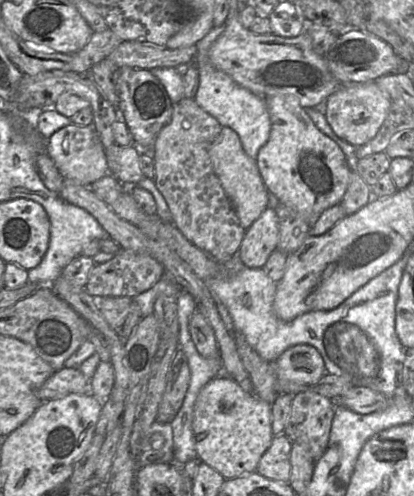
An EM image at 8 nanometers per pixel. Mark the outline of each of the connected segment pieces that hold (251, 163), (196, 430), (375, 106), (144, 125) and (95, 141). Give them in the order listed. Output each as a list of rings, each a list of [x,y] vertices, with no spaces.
[[[222,127],[209,154],[214,172],[235,209],[240,225],[246,231],[273,203],[272,195],[261,178],[256,160],[245,153],[238,134],[229,127]]]
[[[228,376],[212,379],[201,389],[194,405],[192,429],[197,458],[225,479],[255,472],[274,438],[271,408],[271,404],[245,392]]]
[[[374,81],[344,85],[326,99],[325,117],[339,138],[359,147],[376,136],[388,115],[391,101]]]
[[[118,68],[119,115],[127,124],[136,147],[151,153],[155,140],[173,113],[173,104],[160,80],[148,69]]]
[[[72,122],[63,127],[46,140],[45,152],[53,160],[64,179],[73,180],[80,185],[90,186],[104,176],[109,175],[106,149],[93,124],[85,127]]]

